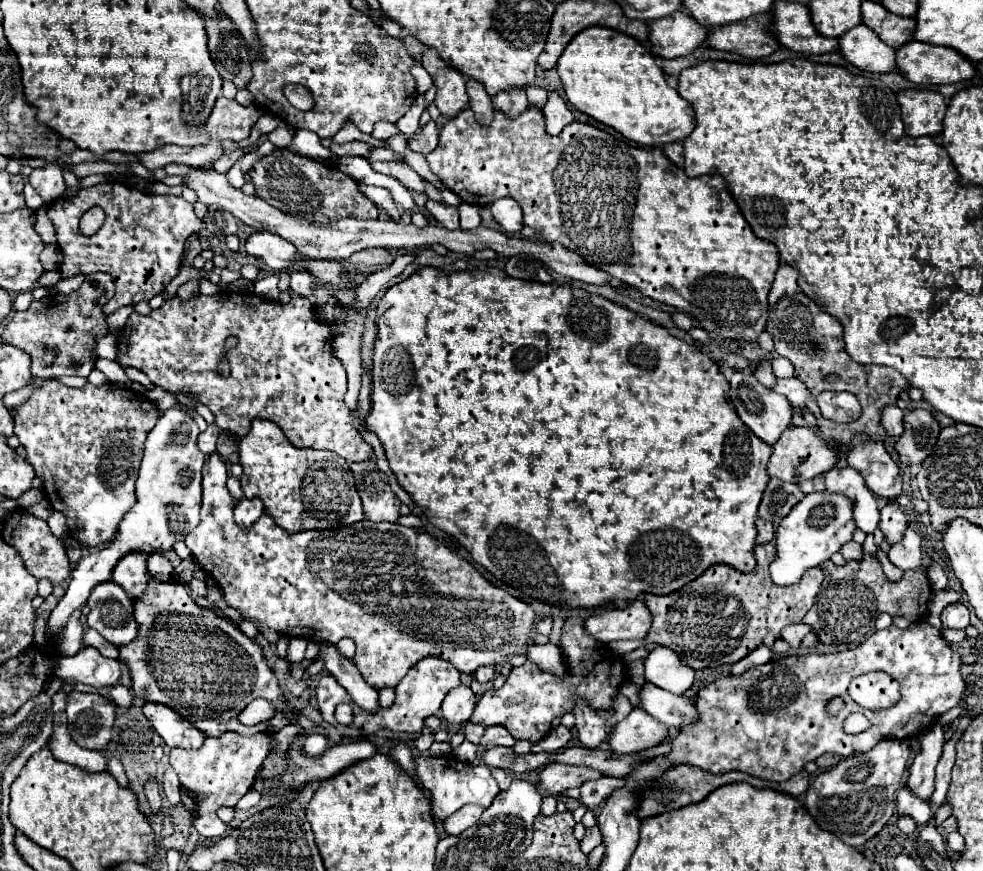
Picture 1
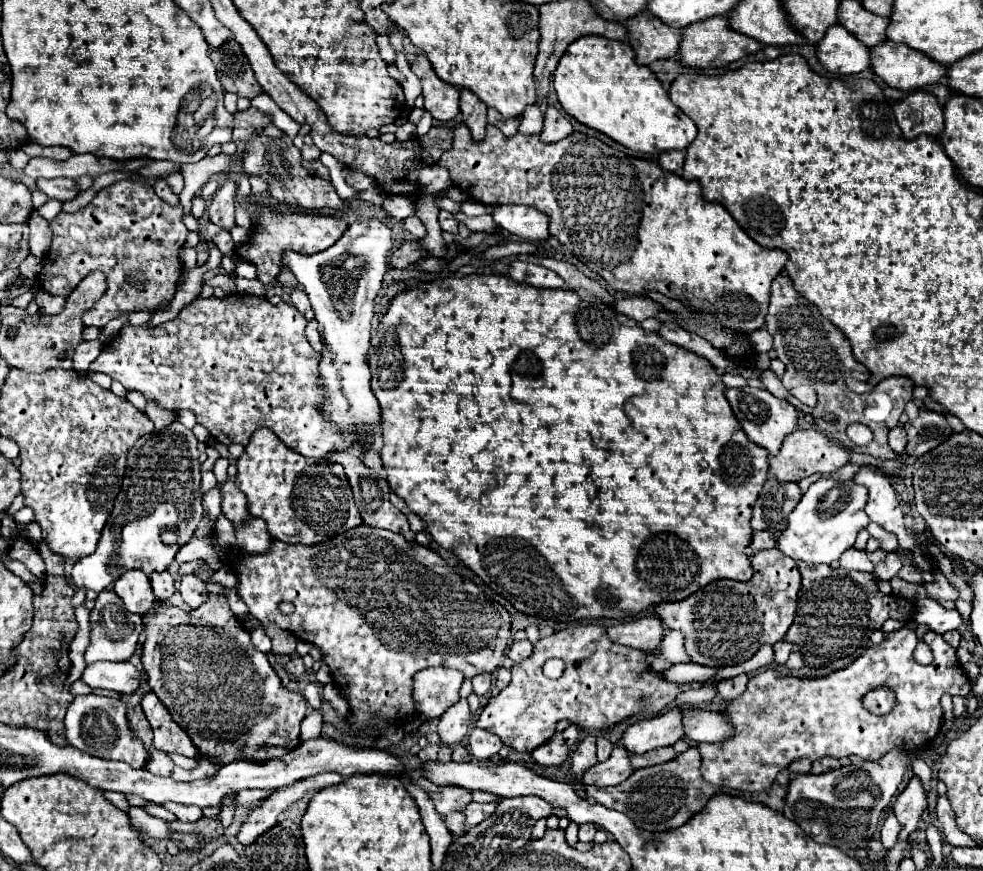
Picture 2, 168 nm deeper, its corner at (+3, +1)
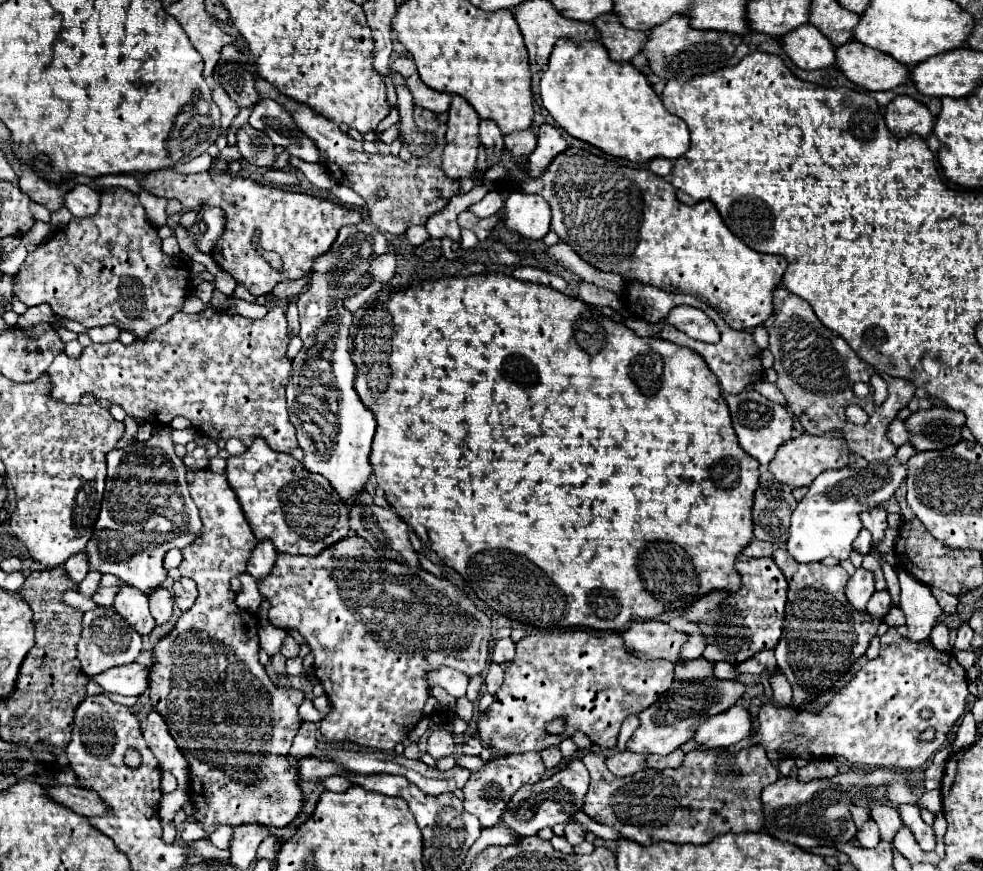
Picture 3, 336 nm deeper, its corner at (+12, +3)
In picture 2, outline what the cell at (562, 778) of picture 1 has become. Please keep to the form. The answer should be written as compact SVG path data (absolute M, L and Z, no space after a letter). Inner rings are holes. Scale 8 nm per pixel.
M615 747L607 761L601 761L601 763L595 763L593 767L589 767L585 777L581 777L581 783L609 787L609 785L617 785L617 783L625 781L633 773L633 767L629 765L627 755L629 753L625 747Z

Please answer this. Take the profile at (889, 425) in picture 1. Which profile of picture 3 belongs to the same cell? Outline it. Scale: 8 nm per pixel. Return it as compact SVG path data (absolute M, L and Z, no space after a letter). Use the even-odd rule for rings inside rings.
M894 419L888 427L888 439L896 445L896 447L902 447L904 443L908 443L908 431L906 431L906 425L902 419Z

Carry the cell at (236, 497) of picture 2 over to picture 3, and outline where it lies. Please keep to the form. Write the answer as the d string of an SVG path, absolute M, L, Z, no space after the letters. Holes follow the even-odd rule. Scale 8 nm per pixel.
M200 469L196 473L188 473L186 475L188 479L188 487L190 487L190 495L196 503L196 507L200 509L200 519L202 519L202 535L200 539L196 539L196 543L188 545L182 549L182 562L178 567L182 576L190 577L194 579L194 583L198 585L198 597L196 597L196 603L184 611L176 623L176 627L172 629L170 635L166 635L164 639L160 639L154 647L154 665L152 665L152 675L150 675L150 701L154 705L154 709L164 717L168 729L170 729L170 735L174 737L174 741L178 743L178 749L184 753L184 757L188 759L188 765L190 765L190 803L194 805L196 813L194 813L194 819L202 825L246 825L246 823L256 823L256 825L266 825L266 827L288 827L302 811L304 807L304 795L302 795L302 789L300 789L300 783L298 783L298 767L288 767L288 751L292 747L292 741L302 725L302 719L298 715L298 707L300 703L304 701L304 693L298 691L298 689L282 689L282 687L276 687L270 677L266 675L264 667L260 665L258 661L258 651L260 651L260 641L258 641L258 615L256 613L250 613L250 611L244 611L236 605L236 595L228 589L230 587L230 579L232 577L238 577L240 573L246 573L246 565L248 565L248 559L250 559L250 553L252 553L252 547L256 547L256 537L254 533L250 531L250 525L246 523L246 517L244 517L244 511L238 503L238 497L236 493L232 491L232 487L228 485L226 481L226 475L218 475L210 469Z

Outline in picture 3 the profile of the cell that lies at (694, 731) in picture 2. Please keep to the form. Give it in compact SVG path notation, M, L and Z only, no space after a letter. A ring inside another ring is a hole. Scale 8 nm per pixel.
M740 705L730 707L728 711L710 717L696 731L694 741L706 745L704 749L724 749L736 745L740 739L746 739L752 733L752 713Z

